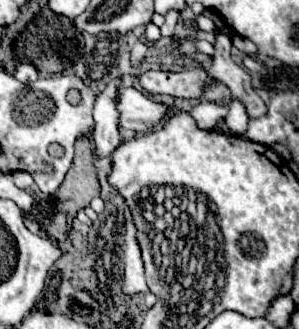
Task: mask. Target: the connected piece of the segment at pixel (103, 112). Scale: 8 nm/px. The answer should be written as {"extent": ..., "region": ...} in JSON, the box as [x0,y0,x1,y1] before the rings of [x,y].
{"extent":[93,79,121,157],"region":[[[119,79],[111,81],[107,89],[97,97],[93,117],[95,117],[95,153],[97,157],[109,157],[117,145],[121,143],[121,135],[117,131],[117,109],[115,109],[115,97],[117,97],[117,85]]]}

